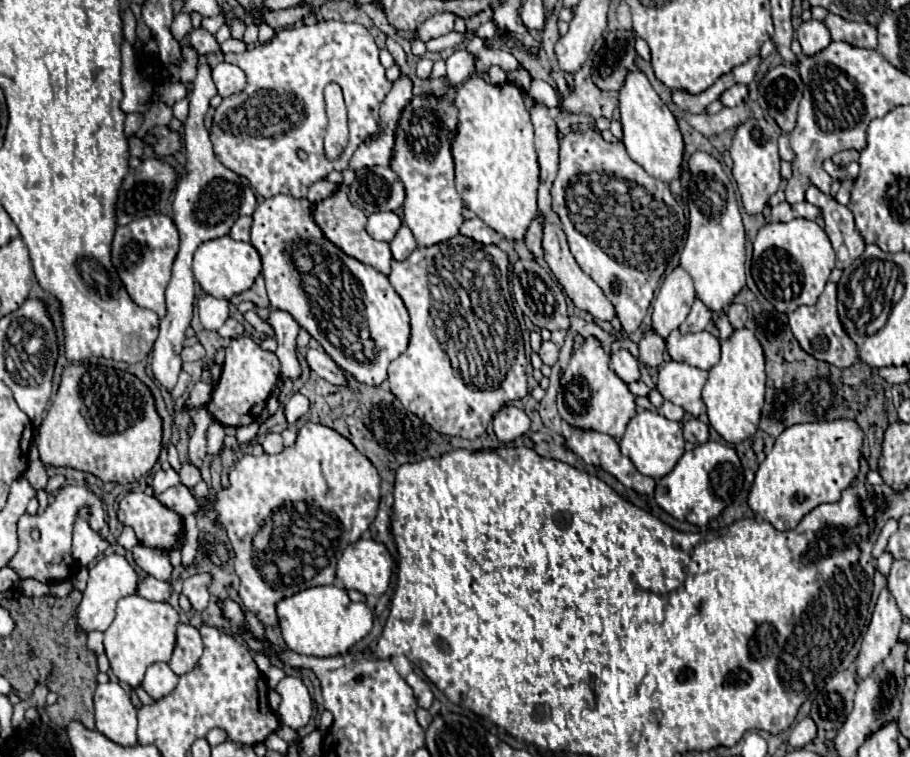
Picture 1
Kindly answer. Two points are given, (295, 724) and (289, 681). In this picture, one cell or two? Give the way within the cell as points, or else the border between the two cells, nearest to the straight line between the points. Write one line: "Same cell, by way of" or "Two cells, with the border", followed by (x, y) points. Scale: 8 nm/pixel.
Same cell, by way of (294, 722)

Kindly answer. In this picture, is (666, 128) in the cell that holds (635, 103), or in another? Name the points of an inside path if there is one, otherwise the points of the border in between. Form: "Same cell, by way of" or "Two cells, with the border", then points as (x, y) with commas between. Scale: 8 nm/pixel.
Same cell, by way of (651, 116)

